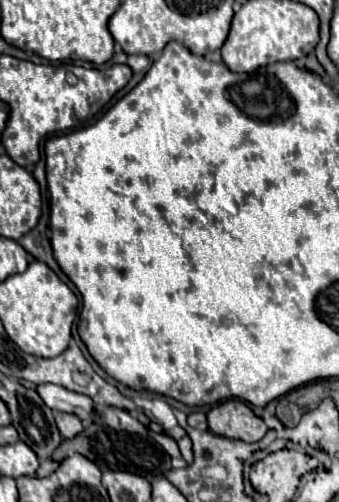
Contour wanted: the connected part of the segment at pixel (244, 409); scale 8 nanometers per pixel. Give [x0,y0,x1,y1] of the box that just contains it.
[208,399,268,441]

